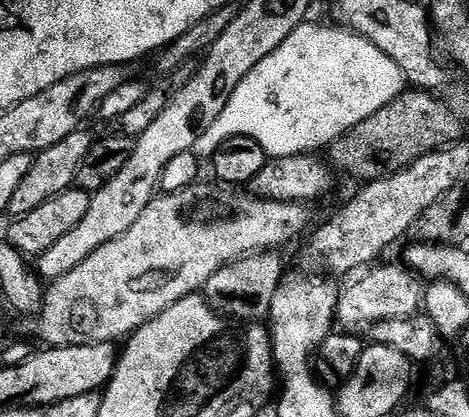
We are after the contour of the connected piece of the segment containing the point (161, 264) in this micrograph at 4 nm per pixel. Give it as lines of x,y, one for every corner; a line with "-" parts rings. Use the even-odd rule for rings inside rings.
198,182
178,192
158,195
149,203
147,210
139,214
139,222
135,222
127,234
107,242
107,246
99,246
99,250
95,250
87,262
79,262
75,270
52,281
46,287
45,304
35,320
42,345
66,348
124,341
163,310
175,306
175,302
184,296
194,295
204,289
211,274
234,264
242,256
281,250
284,244
303,235
309,224
310,209
304,204
261,200
245,190
216,187

